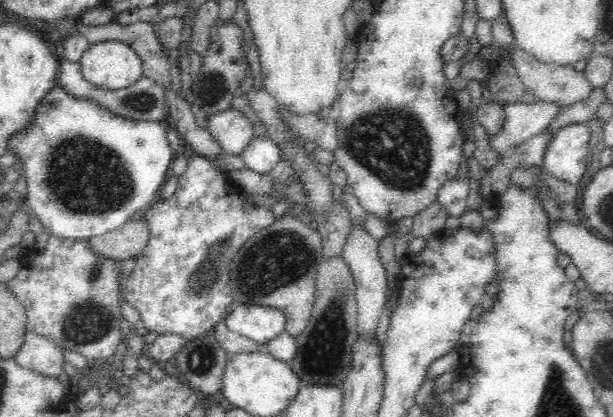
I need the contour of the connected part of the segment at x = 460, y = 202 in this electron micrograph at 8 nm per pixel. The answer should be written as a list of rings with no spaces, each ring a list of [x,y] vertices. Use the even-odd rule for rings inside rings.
[[[468,170],[462,174],[446,180],[443,186],[440,186],[434,203],[442,205],[450,217],[460,217],[466,210],[466,200],[470,192],[470,177]]]

